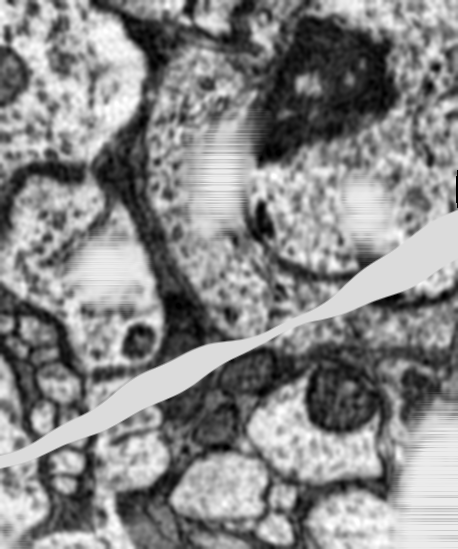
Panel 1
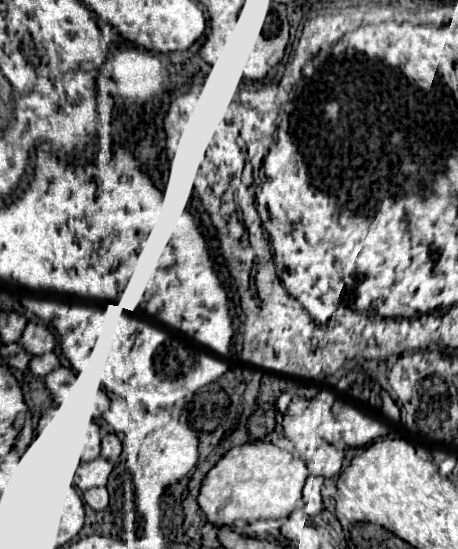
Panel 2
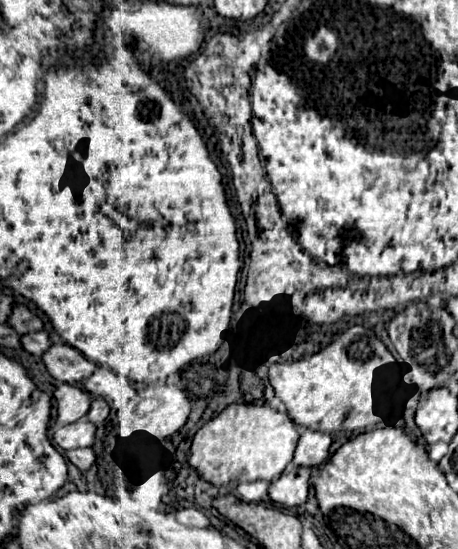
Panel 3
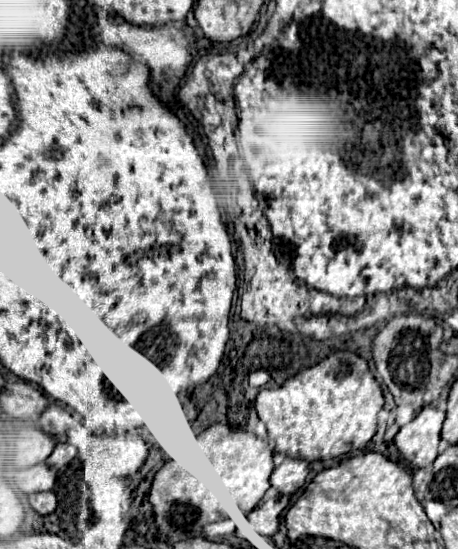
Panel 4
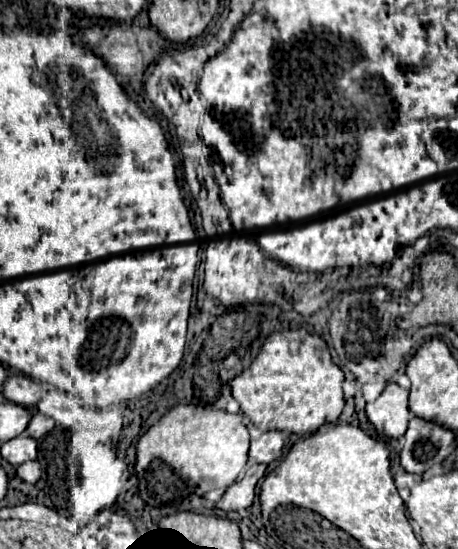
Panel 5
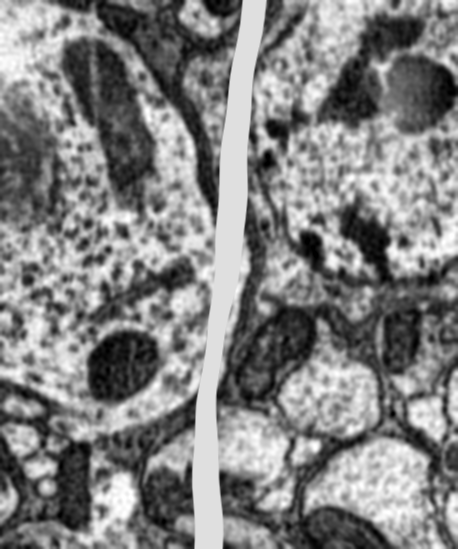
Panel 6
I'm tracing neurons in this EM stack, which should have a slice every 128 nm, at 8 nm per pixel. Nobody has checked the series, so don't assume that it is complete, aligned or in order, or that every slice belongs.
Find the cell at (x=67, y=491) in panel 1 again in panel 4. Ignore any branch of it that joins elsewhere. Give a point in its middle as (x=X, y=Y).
(x=44, y=503)

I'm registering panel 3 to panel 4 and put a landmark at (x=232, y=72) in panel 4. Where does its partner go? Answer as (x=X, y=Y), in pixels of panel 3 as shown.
(x=247, y=51)

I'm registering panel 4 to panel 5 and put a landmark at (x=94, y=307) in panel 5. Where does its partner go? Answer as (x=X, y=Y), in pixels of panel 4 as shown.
(x=138, y=320)

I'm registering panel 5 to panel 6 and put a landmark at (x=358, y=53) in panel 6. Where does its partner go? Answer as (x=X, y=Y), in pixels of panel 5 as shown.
(x=305, y=67)

